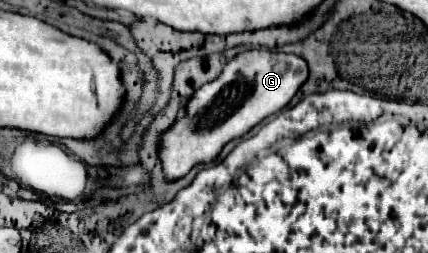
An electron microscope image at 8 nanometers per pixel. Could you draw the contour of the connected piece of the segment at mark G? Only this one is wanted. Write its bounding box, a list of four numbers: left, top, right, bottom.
[159,49,307,179]

